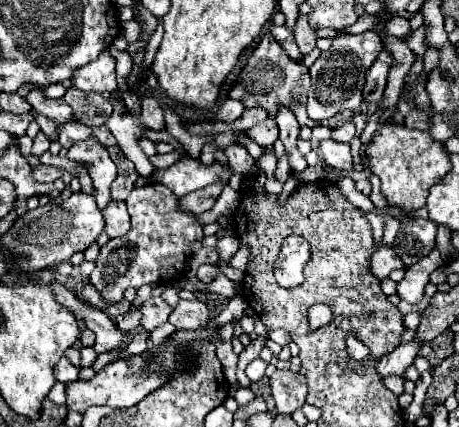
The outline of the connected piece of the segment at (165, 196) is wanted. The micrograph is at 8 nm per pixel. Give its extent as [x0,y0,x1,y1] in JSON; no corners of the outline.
[89,182,205,304]

